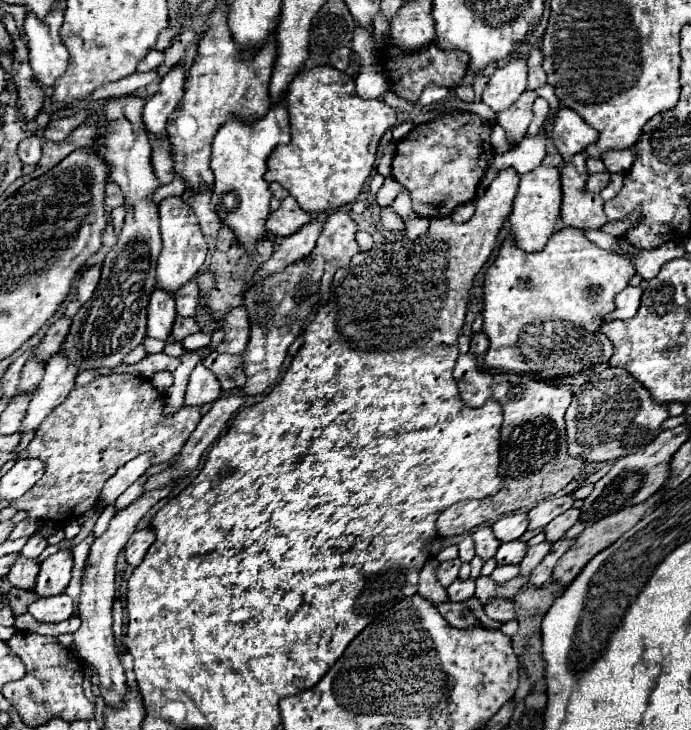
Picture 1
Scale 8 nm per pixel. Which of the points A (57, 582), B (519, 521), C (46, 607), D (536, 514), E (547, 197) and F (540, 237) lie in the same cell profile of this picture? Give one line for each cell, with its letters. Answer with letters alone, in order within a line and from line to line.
A
B
C
D
E F

